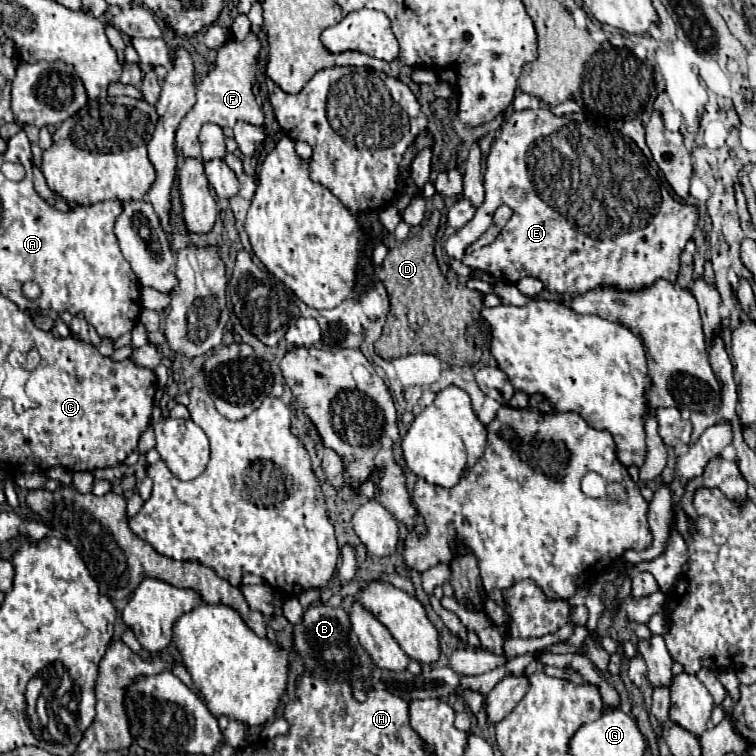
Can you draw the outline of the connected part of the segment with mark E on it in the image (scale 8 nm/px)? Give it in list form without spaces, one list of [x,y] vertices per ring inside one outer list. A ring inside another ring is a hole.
[[[526,109],[506,115],[502,133],[488,155],[484,189],[486,199],[476,215],[446,241],[444,249],[448,257],[472,269],[486,271],[504,283],[538,277],[550,293],[566,297],[578,297],[596,287],[638,291],[650,287],[658,279],[674,283],[678,275],[678,257],[698,223],[698,209],[670,195],[668,181],[634,141],[596,123],[574,121],[566,115],[558,117],[550,109]],[[500,205],[508,205],[514,211],[510,221],[492,245],[466,255],[468,245],[492,225],[492,215]]]

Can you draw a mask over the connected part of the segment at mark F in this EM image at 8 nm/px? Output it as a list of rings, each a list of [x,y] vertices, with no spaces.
[[[250,33],[244,41],[230,39],[226,41],[216,55],[214,69],[210,69],[206,75],[202,75],[198,87],[196,87],[196,105],[190,109],[190,113],[182,119],[178,131],[176,131],[176,147],[182,151],[186,157],[200,157],[200,129],[204,123],[216,123],[222,129],[224,127],[234,127],[236,121],[246,121],[246,123],[264,123],[264,113],[256,103],[254,97],[254,85],[256,85],[256,63],[258,63],[258,53],[262,45],[260,39]]]

